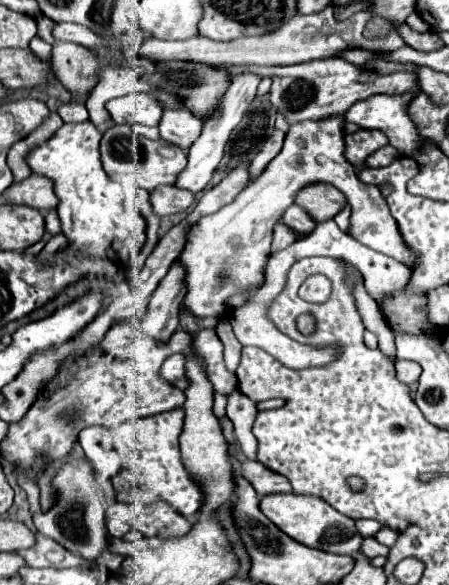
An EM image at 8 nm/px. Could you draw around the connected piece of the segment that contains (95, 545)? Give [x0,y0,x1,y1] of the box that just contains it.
[34,458,108,560]

